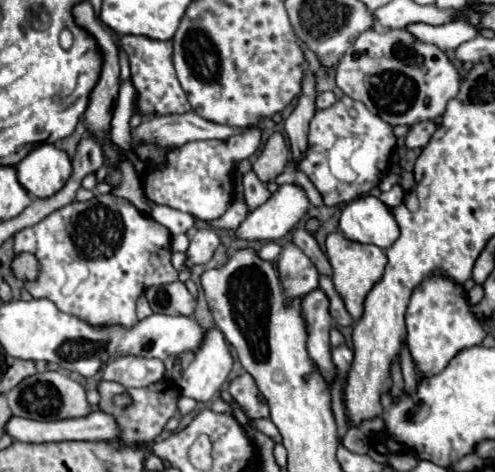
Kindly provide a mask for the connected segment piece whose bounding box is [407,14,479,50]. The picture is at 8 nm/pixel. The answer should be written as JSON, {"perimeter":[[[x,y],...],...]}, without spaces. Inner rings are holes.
{"perimeter":[[[459,14],[451,24],[445,24],[445,26],[439,26],[439,28],[429,26],[429,24],[411,24],[411,28],[407,28],[407,30],[417,40],[435,44],[441,50],[455,50],[457,46],[461,46],[463,42],[471,40],[479,32],[477,28],[467,24],[463,14]]]}

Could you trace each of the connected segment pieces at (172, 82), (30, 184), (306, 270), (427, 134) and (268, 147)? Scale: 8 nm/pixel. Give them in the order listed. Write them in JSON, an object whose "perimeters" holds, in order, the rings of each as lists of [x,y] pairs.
{"perimeters":[[[[119,38],[117,46],[127,54],[129,68],[131,68],[131,82],[137,92],[137,114],[153,114],[153,116],[167,116],[167,114],[185,114],[191,112],[191,104],[183,88],[179,86],[171,62],[173,46],[171,42],[151,40],[151,38]]],[[[41,144],[27,154],[17,166],[19,184],[37,198],[57,194],[71,176],[69,156],[53,144]]],[[[293,244],[283,246],[277,258],[277,270],[287,302],[295,298],[305,298],[319,284],[319,272],[315,264],[311,264],[311,260]]],[[[425,120],[425,122],[413,124],[407,134],[407,148],[425,148],[435,130],[437,130],[435,120]]],[[[275,132],[267,140],[263,152],[253,162],[253,172],[259,176],[261,182],[269,184],[269,182],[275,182],[275,178],[285,170],[289,160],[291,160],[291,152],[289,152],[285,140],[279,132]]]]}

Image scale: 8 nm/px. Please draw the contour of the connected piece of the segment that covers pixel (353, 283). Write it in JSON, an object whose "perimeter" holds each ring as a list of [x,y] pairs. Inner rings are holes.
{"perimeter":[[[333,232],[327,236],[327,258],[331,262],[333,268],[333,282],[335,282],[335,290],[339,292],[339,296],[343,298],[343,302],[347,304],[347,312],[357,320],[363,314],[361,308],[361,300],[365,300],[367,292],[373,288],[373,284],[383,276],[385,264],[387,264],[387,256],[381,248],[375,248],[373,244],[355,244],[349,242],[341,232]]]}

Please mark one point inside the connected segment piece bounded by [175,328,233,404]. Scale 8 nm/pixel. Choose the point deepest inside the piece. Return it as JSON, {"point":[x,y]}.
{"point":[201,380]}

